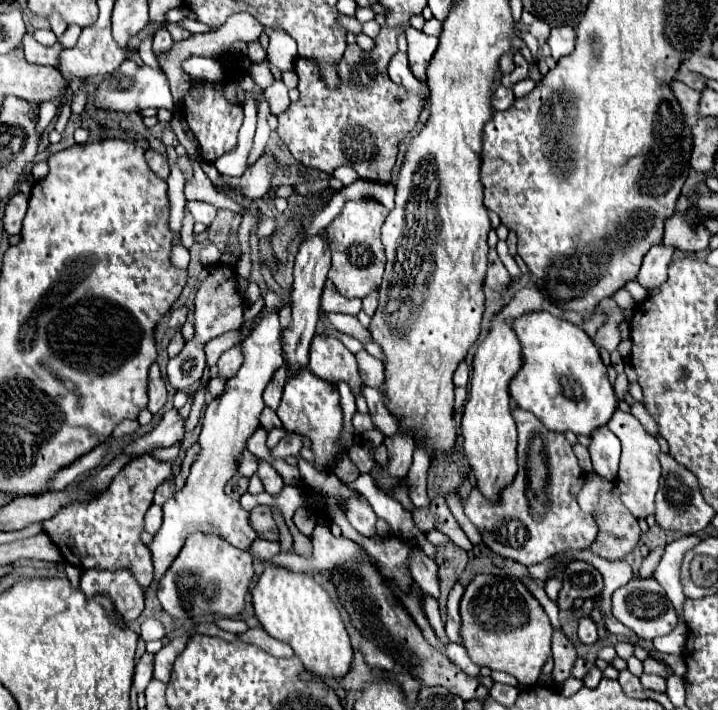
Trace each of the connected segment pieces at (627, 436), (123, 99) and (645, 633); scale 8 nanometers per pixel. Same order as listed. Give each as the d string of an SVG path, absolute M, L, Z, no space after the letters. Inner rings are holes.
M616 410L614 416L608 422L608 428L620 438L622 442L622 458L620 458L620 472L616 478L616 488L620 490L622 504L632 512L636 518L646 518L654 514L654 496L658 492L658 480L660 480L660 462L656 460L656 454L660 452L660 446L652 434L644 430L644 426L632 416L622 410Z
M124 60L120 68L116 70L116 76L106 78L98 90L96 90L96 104L104 110L114 110L114 108L128 108L122 112L138 112L144 108L168 108L172 110L172 94L168 86L168 78L160 68L150 68L146 64L136 64L132 60Z
M632 578L626 586L618 588L612 594L612 614L644 640L664 636L672 632L676 626L676 610L668 600L666 592L662 590L662 586L654 578Z

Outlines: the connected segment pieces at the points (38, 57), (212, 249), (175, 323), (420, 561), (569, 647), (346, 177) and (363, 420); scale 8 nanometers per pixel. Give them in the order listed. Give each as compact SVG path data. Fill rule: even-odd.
M32 34L24 36L24 56L26 56L26 60L30 60L30 64L50 64L50 66L54 66L60 50L62 50L60 44L46 48L46 46L38 44Z
M208 244L200 253L200 261L203 266L218 263L222 253L214 244Z
M180 306L180 308L172 310L170 326L172 326L172 328L182 328L184 322L186 322L186 316L188 316L188 308L186 308L186 306Z
M412 550L410 552L410 572L412 572L412 578L414 578L416 586L420 586L424 592L428 592L434 598L440 596L438 566L422 550Z
M554 632L552 638L552 654L554 654L554 680L556 684L562 684L566 678L570 678L570 668L576 660L574 644L566 638L564 632Z
M341 166L337 168L332 176L340 180L345 186L352 184L359 178L356 171L349 166Z
M354 414L354 428L356 428L356 432L362 434L366 430L372 430L374 424L372 424L372 420L370 420L368 414Z

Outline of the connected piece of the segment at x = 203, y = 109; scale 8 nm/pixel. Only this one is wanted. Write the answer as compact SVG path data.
M198 82L198 84L194 84L194 88L198 88L202 92L202 98L194 100L190 94L186 94L184 104L182 104L182 112L184 112L184 118L190 126L190 130L194 132L194 136L200 144L202 158L208 162L214 162L224 152L236 148L236 136L242 126L244 112L242 112L242 106L234 106L224 98L224 94L222 94L224 84L222 82L214 82L214 84L212 82Z

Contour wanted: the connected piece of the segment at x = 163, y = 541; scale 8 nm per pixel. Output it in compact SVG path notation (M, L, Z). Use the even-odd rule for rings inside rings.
M278 312L264 316L262 322L254 328L254 332L242 342L244 364L226 382L224 394L214 398L206 406L204 420L202 420L202 434L198 438L202 452L196 458L196 464L192 464L192 470L190 470L190 476L186 478L184 488L178 490L168 500L168 504L162 506L164 522L160 530L154 534L152 542L148 544L148 550L152 554L156 582L166 574L166 570L170 568L170 564L182 550L184 540L192 532L216 532L240 550L250 550L252 542L256 540L256 532L252 532L252 528L248 526L250 514L242 510L236 500L232 500L230 496L224 496L224 486L236 474L238 460L240 460L240 454L246 450L248 438L260 428L258 418L264 408L262 392L266 384L270 382L272 374L284 364L284 356L280 348L280 334L282 334L282 326L278 322Z

